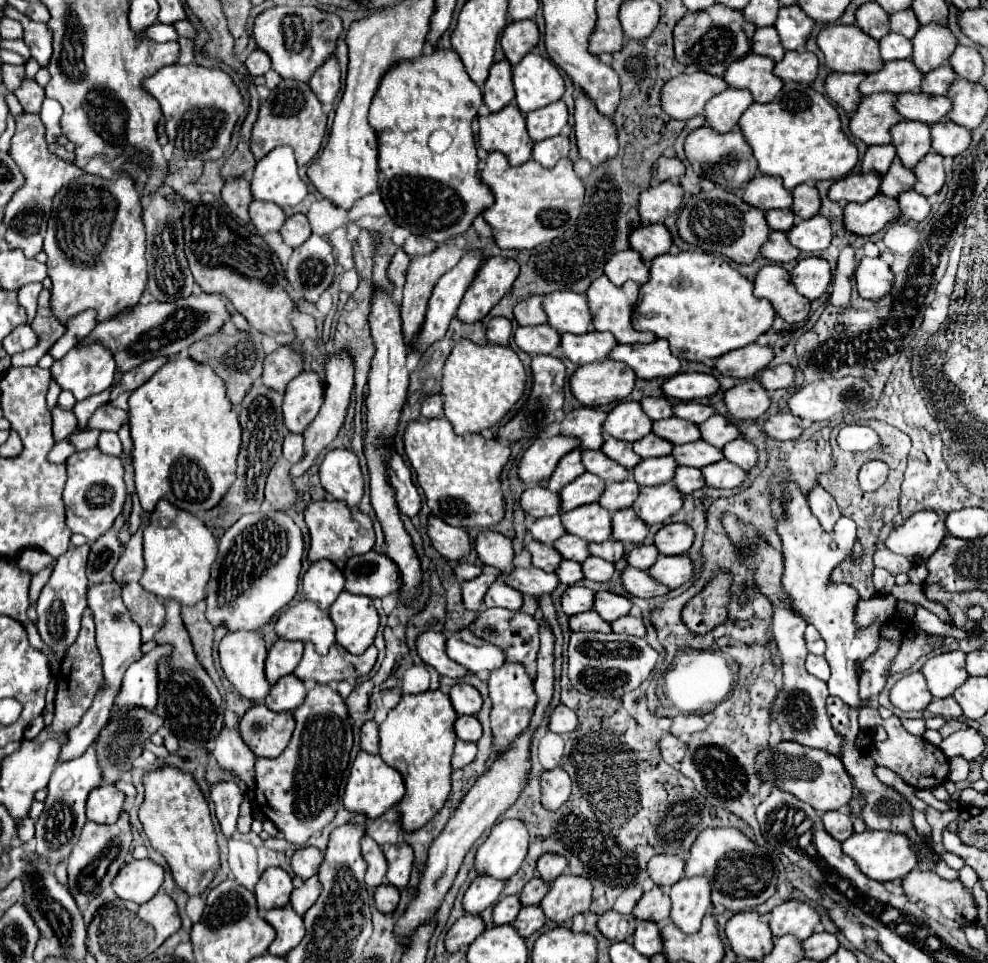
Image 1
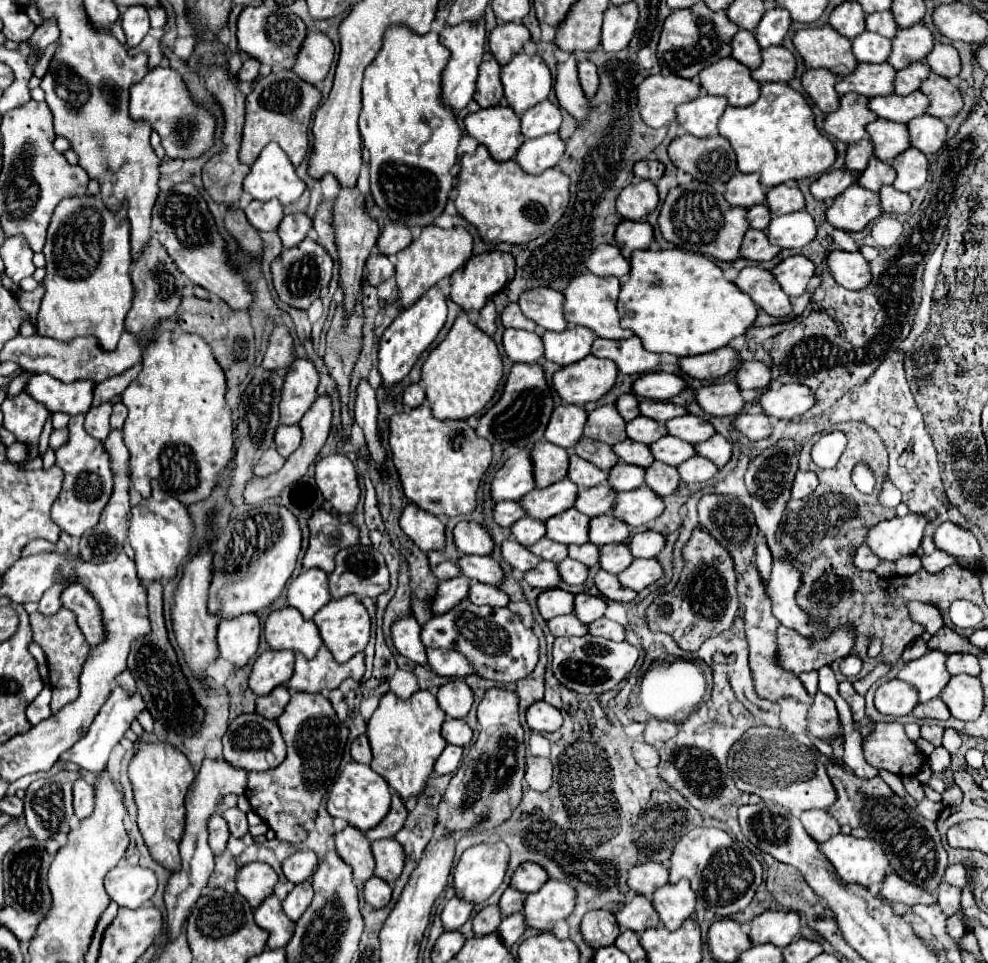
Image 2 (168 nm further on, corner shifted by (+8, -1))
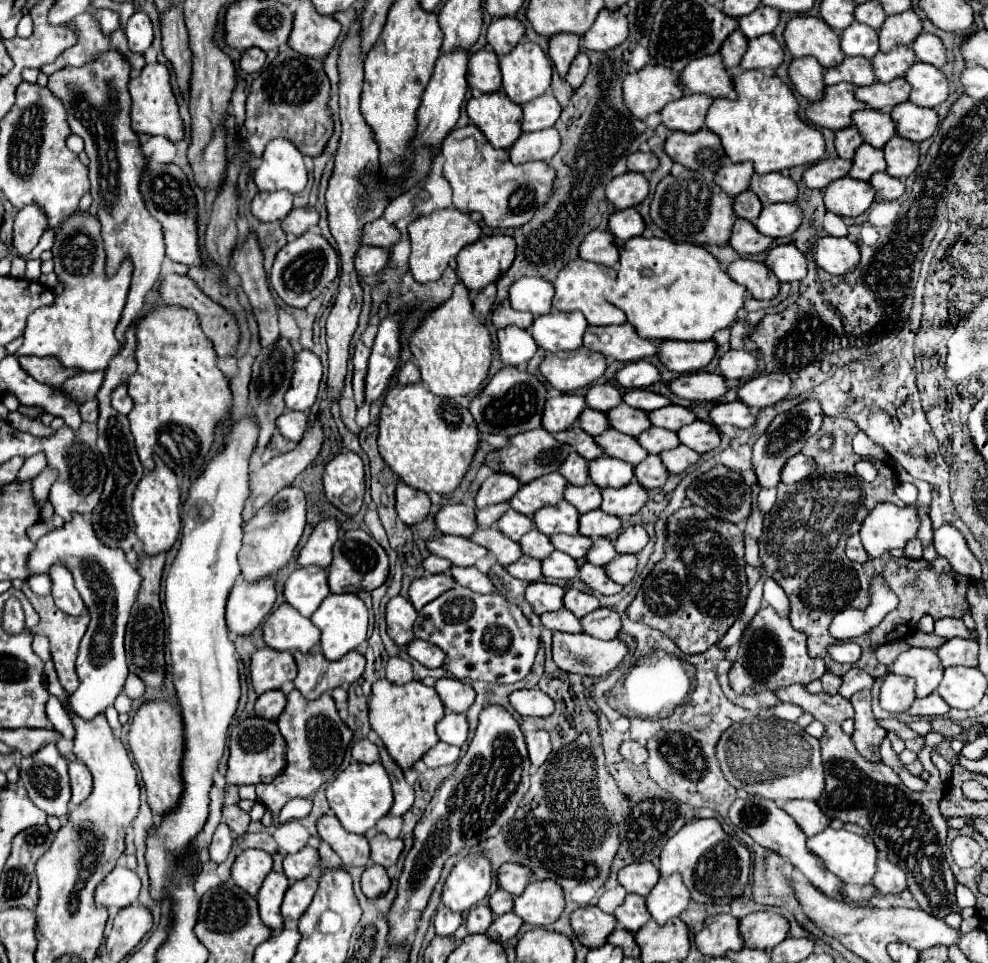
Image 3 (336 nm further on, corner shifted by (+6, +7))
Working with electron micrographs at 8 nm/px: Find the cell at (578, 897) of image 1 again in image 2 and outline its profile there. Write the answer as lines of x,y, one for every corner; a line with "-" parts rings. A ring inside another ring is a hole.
546,881
540,891
526,895
524,915
528,927
550,931
560,919
566,919
574,909
574,887
564,881

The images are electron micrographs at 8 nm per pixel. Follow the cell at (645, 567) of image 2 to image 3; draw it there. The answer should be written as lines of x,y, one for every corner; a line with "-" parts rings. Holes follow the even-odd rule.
616,555
608,565
604,565
606,575
618,585
630,583
634,577
634,569
636,569
636,557
634,555

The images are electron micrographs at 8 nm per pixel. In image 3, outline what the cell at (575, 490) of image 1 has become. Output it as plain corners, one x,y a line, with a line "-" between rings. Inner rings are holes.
550,473
522,485
512,497
510,507
522,515
532,517
544,505
560,503
564,499
564,489
566,489
564,477
560,477
560,473

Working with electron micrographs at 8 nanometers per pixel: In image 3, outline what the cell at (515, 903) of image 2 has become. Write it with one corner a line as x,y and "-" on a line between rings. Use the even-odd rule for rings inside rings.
498,889
494,895
490,895
490,901
488,901
494,915
504,915
504,913
512,911
512,903
514,903
512,895
506,893
504,889

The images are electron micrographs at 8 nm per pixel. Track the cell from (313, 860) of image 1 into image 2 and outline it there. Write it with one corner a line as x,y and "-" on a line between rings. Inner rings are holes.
296,851
282,861
282,871
288,881
302,883
312,877
312,873
316,871
316,865
318,865
318,859
314,851

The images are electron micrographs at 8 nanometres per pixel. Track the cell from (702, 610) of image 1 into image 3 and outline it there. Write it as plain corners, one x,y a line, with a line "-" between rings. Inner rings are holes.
698,505
672,513
666,521
664,559
654,565
636,599
628,605
628,619
658,629
686,655
704,653
716,645
732,627
748,597
742,539
736,523
720,521

